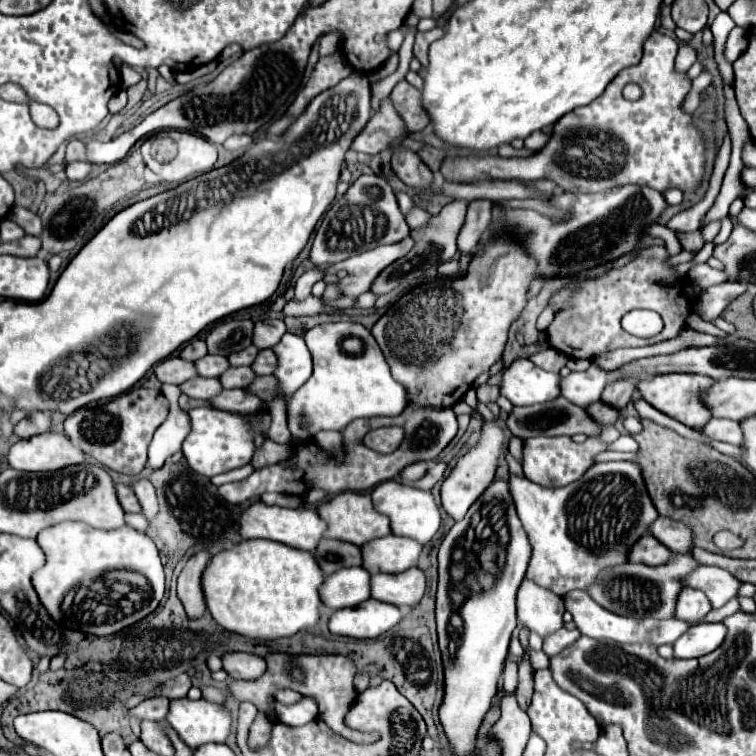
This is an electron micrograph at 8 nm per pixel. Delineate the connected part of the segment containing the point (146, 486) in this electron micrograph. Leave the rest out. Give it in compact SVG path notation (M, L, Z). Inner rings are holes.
M138 480L134 486L134 492L142 504L142 510L146 512L146 518L152 520L158 514L158 496L156 496L156 488L152 486L150 480Z

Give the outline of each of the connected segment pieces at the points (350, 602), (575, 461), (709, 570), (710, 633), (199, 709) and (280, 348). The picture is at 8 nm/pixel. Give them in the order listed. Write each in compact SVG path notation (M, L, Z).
M342 568L322 584L322 602L332 608L358 606L370 598L370 572L364 568Z
M538 436L538 438L530 438L524 442L524 474L528 480L540 484L540 486L568 486L572 482L576 482L592 464L594 464L594 456L604 452L610 444L602 442L600 438L586 438L582 444L574 442L570 436Z
M702 566L694 576L690 576L690 586L702 590L714 608L724 606L728 600L738 598L738 590L742 582L734 578L730 572L716 566Z
M694 624L690 630L674 642L674 658L700 658L714 652L726 636L726 626L718 624Z
M204 698L170 700L166 720L192 750L208 742L224 744L232 730L230 712L220 704L206 702Z
M284 334L282 340L274 346L278 352L278 372L274 376L280 382L280 394L292 396L312 374L312 354L304 342L304 336Z

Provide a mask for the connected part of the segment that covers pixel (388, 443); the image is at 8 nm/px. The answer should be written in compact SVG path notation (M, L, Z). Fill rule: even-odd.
M388 426L388 428L376 428L366 434L364 444L380 454L390 454L398 448L398 442L402 442L402 428Z

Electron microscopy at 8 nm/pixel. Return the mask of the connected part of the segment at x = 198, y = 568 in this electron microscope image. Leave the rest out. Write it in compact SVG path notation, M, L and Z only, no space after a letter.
M208 552L194 554L182 574L178 576L178 598L182 600L190 618L202 616L206 610L204 590L202 590L202 572L210 560Z

